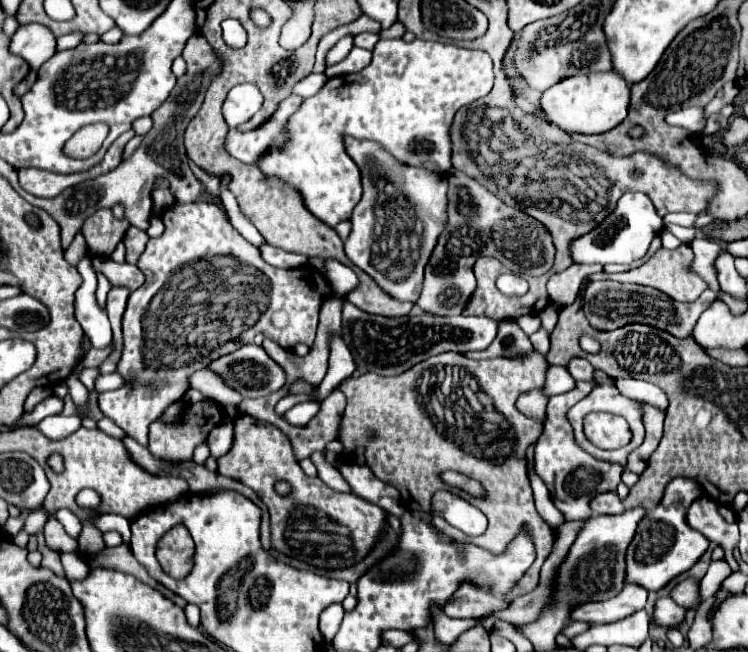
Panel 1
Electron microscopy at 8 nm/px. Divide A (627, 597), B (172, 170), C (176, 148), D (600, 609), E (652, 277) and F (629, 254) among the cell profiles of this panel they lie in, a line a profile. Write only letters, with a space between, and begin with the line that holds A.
A D
B C
E
F

